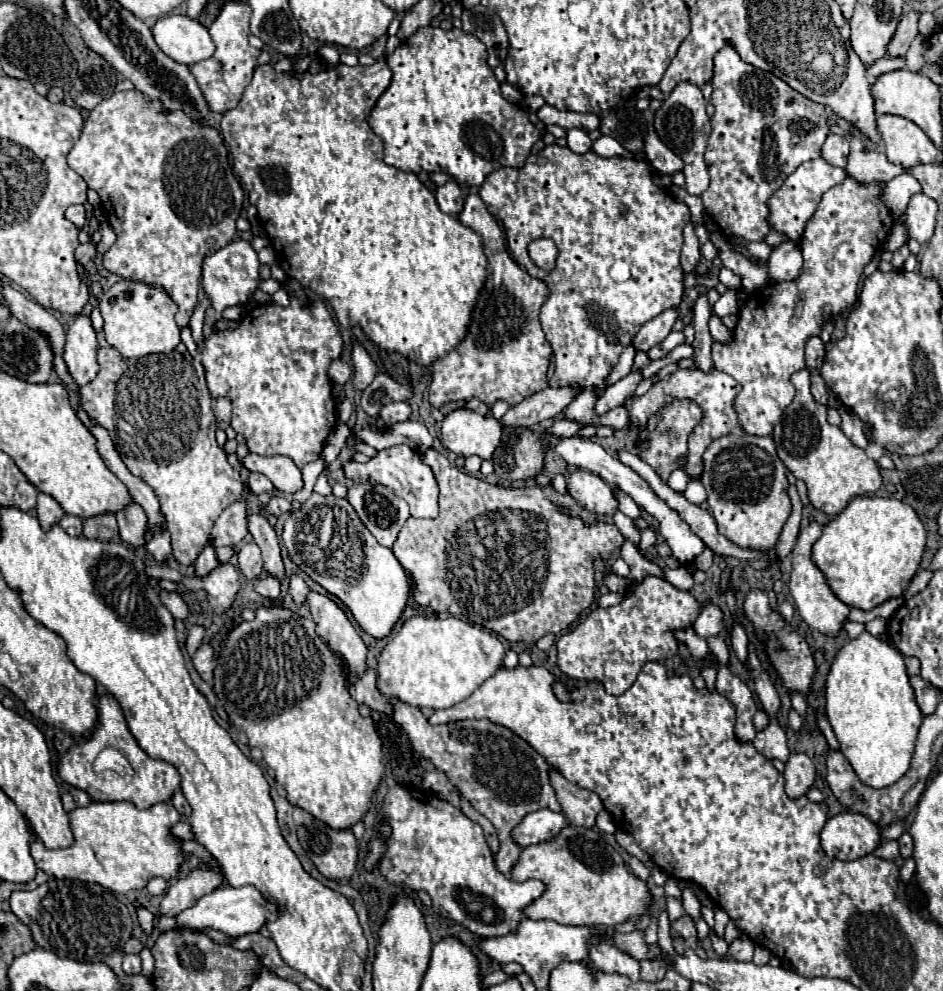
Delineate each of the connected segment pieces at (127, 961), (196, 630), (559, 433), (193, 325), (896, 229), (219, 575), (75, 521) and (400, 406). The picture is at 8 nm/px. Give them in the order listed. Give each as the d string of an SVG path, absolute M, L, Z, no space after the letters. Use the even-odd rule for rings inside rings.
M125 954L123 956L123 972L125 974L139 974L141 972L141 958L139 958L139 954Z
M193 626L187 634L187 652L189 656L195 656L197 648L201 646L201 640L203 640L203 628L201 626Z
M557 420L551 426L551 432L557 438L571 438L571 436L577 436L579 434L579 424L575 420Z
M193 312L191 322L189 322L189 328L191 328L193 338L195 338L197 344L201 344L201 340L203 340L203 314L205 312Z
M897 222L897 224L891 228L891 234L889 234L887 242L885 242L885 250L895 252L895 250L897 250L899 246L903 246L907 240L909 240L909 234L907 234L905 224L899 224L899 222Z
M219 564L207 578L199 578L197 582L199 582L199 588L205 588L205 590L207 590L207 594L209 594L209 604L211 604L211 608L213 608L217 614L225 612L225 610L233 604L233 600L235 600L235 596L237 596L237 592L239 592L239 572L237 572L231 564Z
M65 514L59 522L59 526L69 534L69 536L81 536L81 530L83 530L83 520L79 516L69 516Z
M391 402L391 404L381 408L379 418L383 420L385 426L391 426L391 424L409 420L409 414L411 414L411 408L409 408L407 402Z

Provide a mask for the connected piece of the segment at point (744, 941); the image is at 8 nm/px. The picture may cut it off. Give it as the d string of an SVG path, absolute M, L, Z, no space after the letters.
M743 934L741 938L737 938L737 940L733 940L733 942L729 944L729 952L727 952L727 956L733 958L733 960L749 962L749 960L753 958L753 948L755 948L755 944Z

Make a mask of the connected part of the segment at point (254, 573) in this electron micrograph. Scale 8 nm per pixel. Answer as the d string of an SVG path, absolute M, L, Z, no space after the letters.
M243 544L241 550L237 552L237 562L239 562L239 570L245 578L255 580L263 574L263 560L261 560L261 552L257 544Z

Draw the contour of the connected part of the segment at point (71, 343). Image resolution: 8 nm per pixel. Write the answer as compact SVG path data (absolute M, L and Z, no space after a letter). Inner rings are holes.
M79 314L75 322L67 330L67 344L65 344L65 364L73 376L73 380L79 386L85 386L91 382L97 372L97 338L95 330L91 326L91 318L85 314Z

